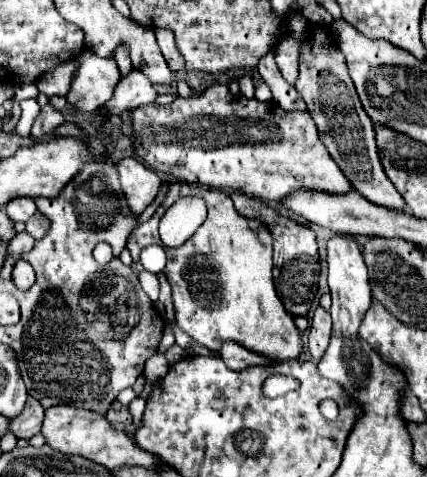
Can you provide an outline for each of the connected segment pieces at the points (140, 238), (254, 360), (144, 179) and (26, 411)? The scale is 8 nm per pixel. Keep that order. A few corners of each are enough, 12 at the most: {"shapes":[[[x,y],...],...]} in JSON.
{"shapes":[[[167,194],[157,212],[128,238],[133,262],[149,244],[159,244],[157,224],[167,210]],[[225,342],[219,354],[231,370],[269,364],[243,346]],[[133,156],[119,160],[131,214],[155,200],[161,178]],[[27,398],[21,414],[9,420],[7,430],[19,440],[39,434],[43,406]]]}

